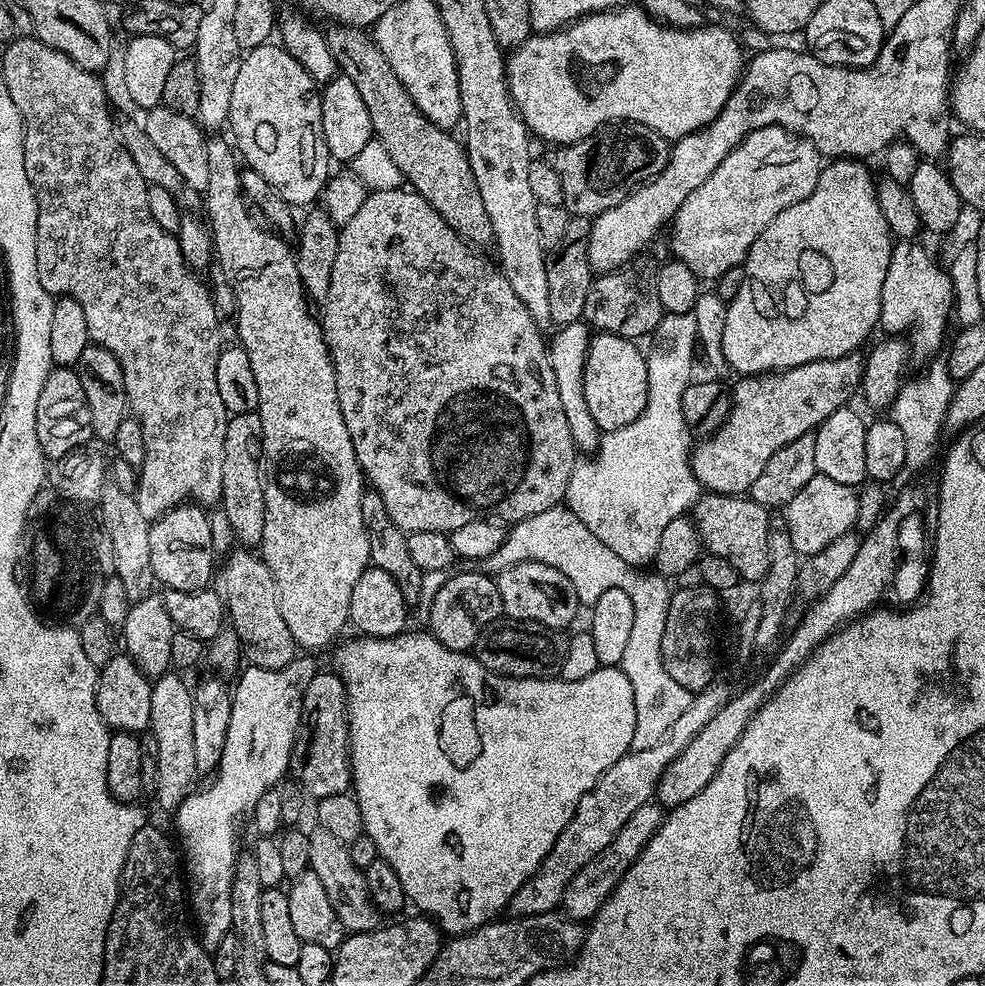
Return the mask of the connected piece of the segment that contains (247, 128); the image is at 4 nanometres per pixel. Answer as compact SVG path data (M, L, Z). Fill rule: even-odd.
M269 42L247 49L234 81L227 123L232 126L231 139L243 163L262 174L262 178L266 178L266 182L270 182L270 186L282 194L287 204L308 204L315 196L317 199L323 193L330 175L330 157L322 134L322 106L318 84L279 43Z

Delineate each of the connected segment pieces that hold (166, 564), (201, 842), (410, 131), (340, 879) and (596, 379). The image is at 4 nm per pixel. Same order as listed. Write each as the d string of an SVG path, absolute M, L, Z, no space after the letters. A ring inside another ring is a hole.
M191 502L172 508L159 520L151 521L150 566L154 566L157 585L174 590L197 592L209 587L212 581L212 560L209 513Z
M303 658L292 660L278 670L251 666L245 669L244 673L239 673L240 681L232 688L230 730L226 730L226 746L222 746L222 758L212 778L214 780L204 789L201 787L199 790L193 790L178 805L174 813L176 832L180 835L182 868L186 873L186 900L190 905L195 927L198 929L200 944L209 954L215 953L222 938L226 938L232 932L230 894L236 873L236 839L240 836L240 827L243 824L245 827L254 806L258 806L258 798L262 798L262 794L266 794L269 788L277 787L285 779L284 775L289 775L290 765L294 759L296 734L300 730L300 715L304 709L304 691L308 689L318 671L317 665L314 666Z
M338 23L329 28L332 29L327 29L324 36L339 71L350 78L358 94L362 94L362 102L366 102L366 110L370 110L373 137L386 146L386 154L394 158L394 166L402 170L411 191L426 198L426 202L438 210L442 219L463 240L473 246L491 245L494 239L490 217L486 214L465 145L459 139L456 141L449 129L434 126L434 122L414 106L410 94L406 94L406 86L398 82L394 66L386 62L386 54L382 54L375 39L365 29Z
M318 826L308 832L308 837L310 838L310 870L318 874L327 896L330 897L330 906L334 906L334 914L337 914L345 931L371 932L379 927L380 913L370 898L370 890L366 890L364 869L354 866L348 845L338 842L334 834L326 834L326 830Z
M596 332L591 337L584 363L584 393L601 433L629 428L646 410L650 369L645 349L640 346L637 341L609 332Z

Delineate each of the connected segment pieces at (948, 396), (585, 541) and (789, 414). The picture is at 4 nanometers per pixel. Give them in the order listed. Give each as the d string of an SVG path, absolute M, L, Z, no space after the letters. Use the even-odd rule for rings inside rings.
M936 353L927 364L929 366L920 378L905 381L890 409L891 420L900 427L905 437L906 462L899 474L901 481L922 471L931 462L940 432L944 430L945 414L948 413L955 392L956 384L949 374L947 355Z
M566 506L542 510L542 514L534 514L525 520L515 521L507 529L502 546L482 562L482 568L489 574L498 574L503 568L531 560L546 562L546 566L554 566L554 570L562 570L562 574L566 574L566 578L573 581L578 576L576 568L580 568L578 595L581 601L595 602L600 595L605 594L606 590L615 588L624 590L630 596L631 601L634 602L634 626L618 666L624 671L626 678L630 678L630 690L634 690L634 738L631 751L646 750L649 746L656 745L662 739L662 734L666 734L666 730L670 730L672 723L686 710L686 706L690 706L693 697L693 693L686 691L670 678L662 662L662 634L666 628L667 611L670 609L673 594L673 589L668 588L669 581L655 571L641 570L637 565L622 562L622 558L618 558L618 554L614 554L614 550L610 550L606 542L598 542L598 538L594 538L594 534L590 534L590 530L586 530L586 526L582 526L582 522Z
M854 351L848 356L842 358L834 358L833 360L815 360L814 362L806 362L797 368L786 368L783 372L770 372L763 376L745 376L737 379L735 388L731 389L732 409L728 411L728 421L724 423L716 433L709 438L699 441L692 449L692 469L698 478L700 484L707 489L708 492L720 492L723 496L738 496L747 493L754 486L754 482L758 478L758 474L762 474L762 469L766 466L766 462L770 462L770 458L774 458L774 454L778 454L778 450L782 450L784 446L790 442L794 442L794 438L802 438L802 434L807 432L815 433L822 422L826 422L826 418L830 418L830 414L834 414L834 410L845 407L849 403L848 400L852 395L860 392L860 380L864 377L864 361L865 357L859 351Z

